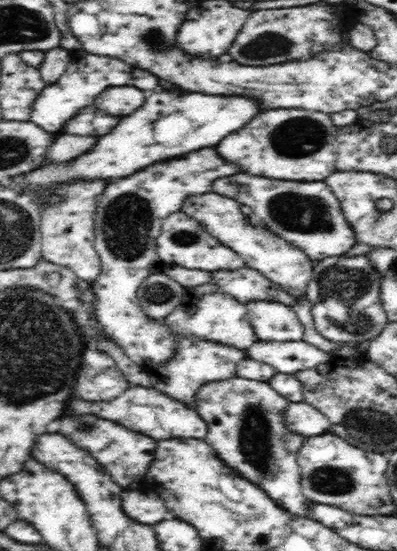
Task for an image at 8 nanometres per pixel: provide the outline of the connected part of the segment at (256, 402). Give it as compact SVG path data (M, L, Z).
M228 379L224 383L208 383L202 385L200 395L194 397L196 405L194 409L206 421L208 433L204 437L206 443L218 453L218 457L224 462L224 465L236 469L236 472L248 482L258 485L260 490L264 491L268 498L274 500L280 508L288 511L288 514L298 515L298 517L310 517L312 502L302 493L300 483L300 466L296 462L296 455L306 441L306 436L288 432L284 424L284 411L288 409L290 402L272 389L268 383L262 381L252 381L252 379Z

